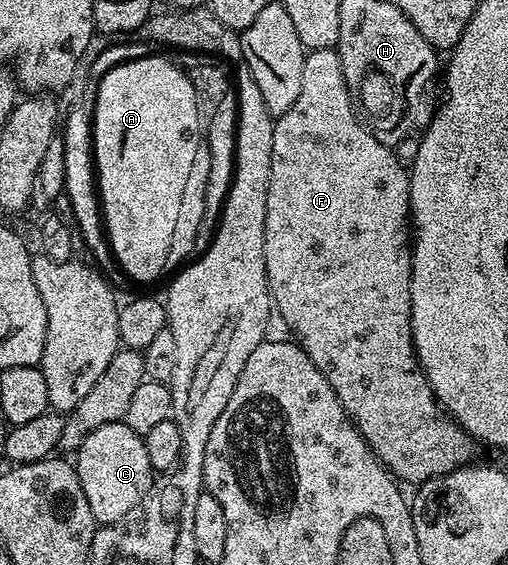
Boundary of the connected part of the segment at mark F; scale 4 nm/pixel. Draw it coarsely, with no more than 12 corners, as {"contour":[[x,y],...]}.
{"contour":[[334,48],[277,117],[275,313],[367,446],[469,465],[412,338],[407,165]]}

